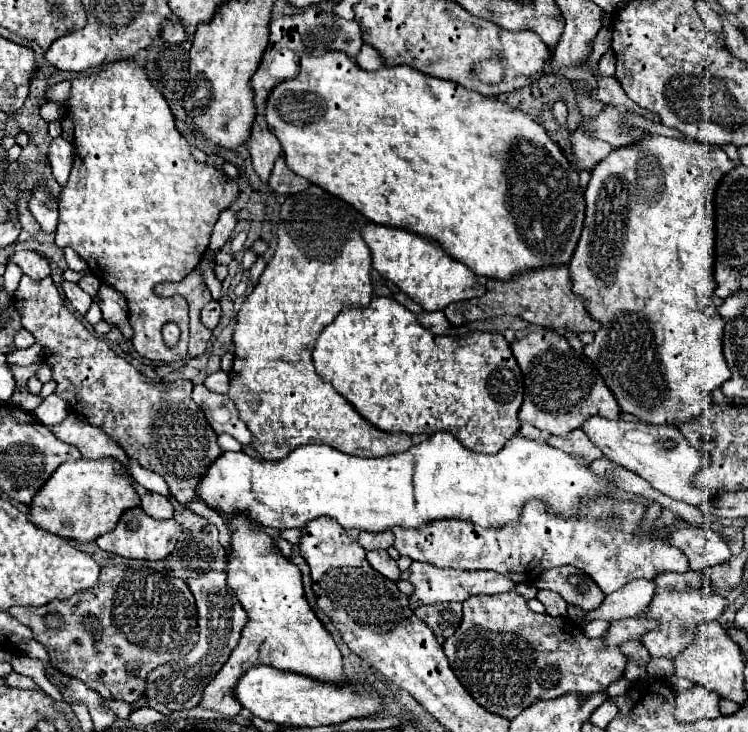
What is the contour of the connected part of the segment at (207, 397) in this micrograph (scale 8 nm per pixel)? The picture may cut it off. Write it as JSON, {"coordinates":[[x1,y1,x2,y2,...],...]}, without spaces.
{"coordinates":[[198,384,194,386,192,398,206,412,208,423,216,433,226,433,240,444,250,444,250,430,238,418,238,410,226,394,210,392,204,384]]}

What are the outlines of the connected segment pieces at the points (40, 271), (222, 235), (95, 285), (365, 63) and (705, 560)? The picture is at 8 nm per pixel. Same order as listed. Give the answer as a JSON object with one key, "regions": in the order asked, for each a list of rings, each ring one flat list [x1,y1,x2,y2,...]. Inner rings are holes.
{"regions":[[[20,250,10,260,20,264,22,272,28,274,30,278,34,278,34,280,42,280,42,278,50,276,50,264,48,264,48,260,42,254,34,252,34,250]],[[224,210,214,226,214,232,212,232,212,240,210,240,210,250,220,250,228,240,230,240,230,234,234,230,234,226,238,224,238,218,236,218,236,212,234,210]],[[88,274,86,278,82,278,82,280,78,282,78,286,80,286,86,294,96,296,96,292,98,292,98,288,100,288,100,280,98,280,94,274]],[[362,44,362,50,354,58,354,62,360,64,360,68,364,70,376,70,378,66,384,66,384,60,378,56,378,52,370,44]],[[698,526,682,528,672,534,670,542,686,554,690,570,702,572,710,566,724,564,730,560,728,544,712,530,704,530]]]}

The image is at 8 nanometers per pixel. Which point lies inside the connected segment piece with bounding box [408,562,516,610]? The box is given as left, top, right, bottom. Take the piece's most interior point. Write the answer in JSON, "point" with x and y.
{"point":[431,585]}

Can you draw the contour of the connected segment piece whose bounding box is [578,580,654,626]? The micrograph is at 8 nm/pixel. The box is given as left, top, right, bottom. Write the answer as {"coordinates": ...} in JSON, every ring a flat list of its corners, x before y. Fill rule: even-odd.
{"coordinates":[[632,580,626,586,622,586,620,590,608,594,604,598,602,606,592,612,586,612,586,616,582,620,578,620,578,624,584,626,590,620,614,622,620,618,636,616,648,608,652,596,654,596,654,582,652,580]]}

